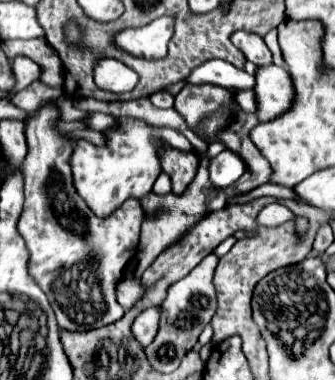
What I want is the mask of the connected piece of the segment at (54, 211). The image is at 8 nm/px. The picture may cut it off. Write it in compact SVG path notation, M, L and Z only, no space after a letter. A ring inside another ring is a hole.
M57 100L47 102L39 110L31 112L25 118L25 136L27 136L27 146L29 152L23 161L23 181L24 181L24 207L21 218L17 222L17 230L21 238L27 244L29 250L29 270L35 282L41 286L41 290L47 294L51 308L55 312L57 324L61 330L71 330L71 332L87 332L95 330L107 324L117 322L123 318L125 310L119 306L115 298L115 288L119 280L123 278L123 272L127 264L133 258L133 246L135 246L135 256L137 256L137 246L139 246L139 232L141 232L141 222L143 222L143 208L139 200L127 200L115 214L107 218L99 218L83 198L79 198L75 186L73 186L73 174L71 174L71 154L75 150L75 138L63 136L65 132L57 130L57 120L61 118Z

